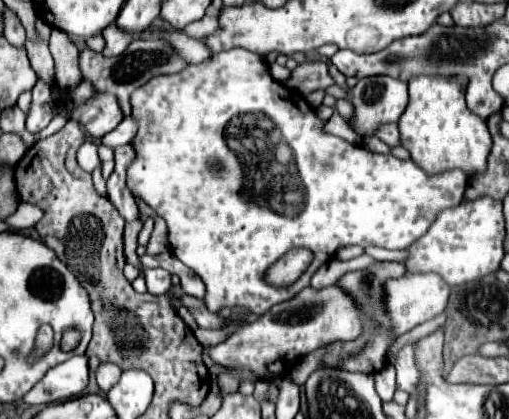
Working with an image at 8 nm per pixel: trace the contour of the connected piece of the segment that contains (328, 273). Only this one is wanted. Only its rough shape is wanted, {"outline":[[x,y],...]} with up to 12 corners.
{"outline":[[332,259],[312,275],[312,287],[336,283],[344,273],[364,269],[374,259]]}

